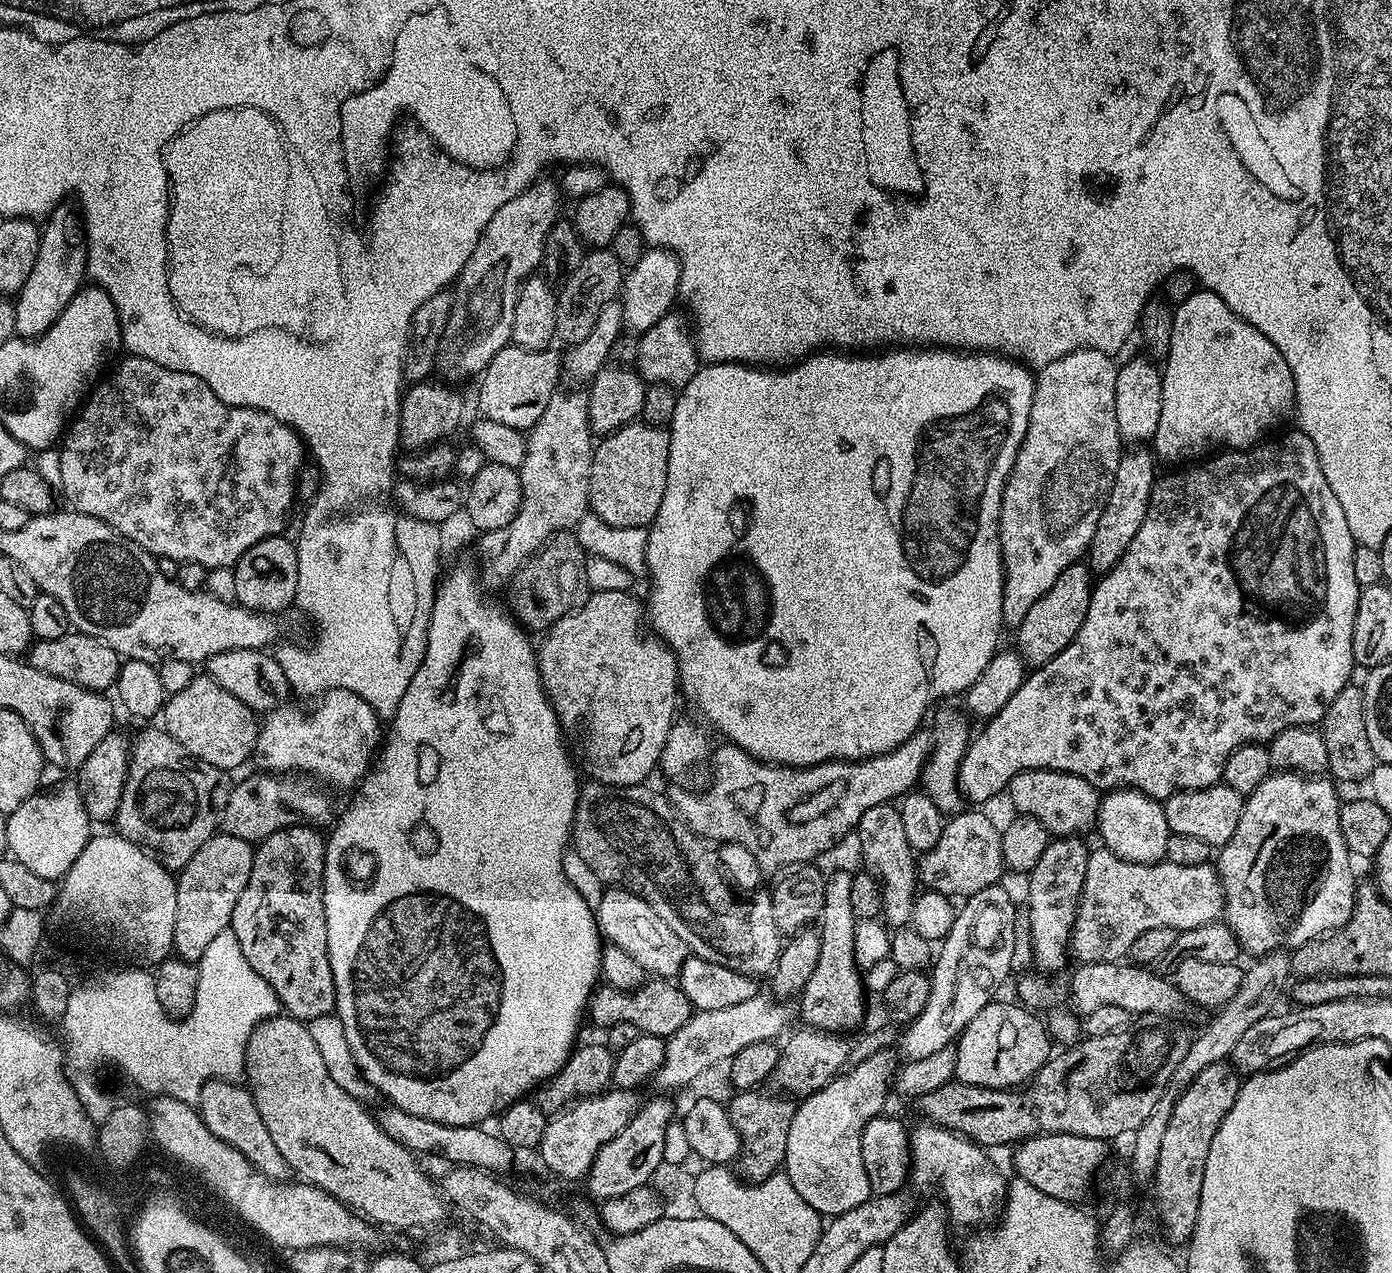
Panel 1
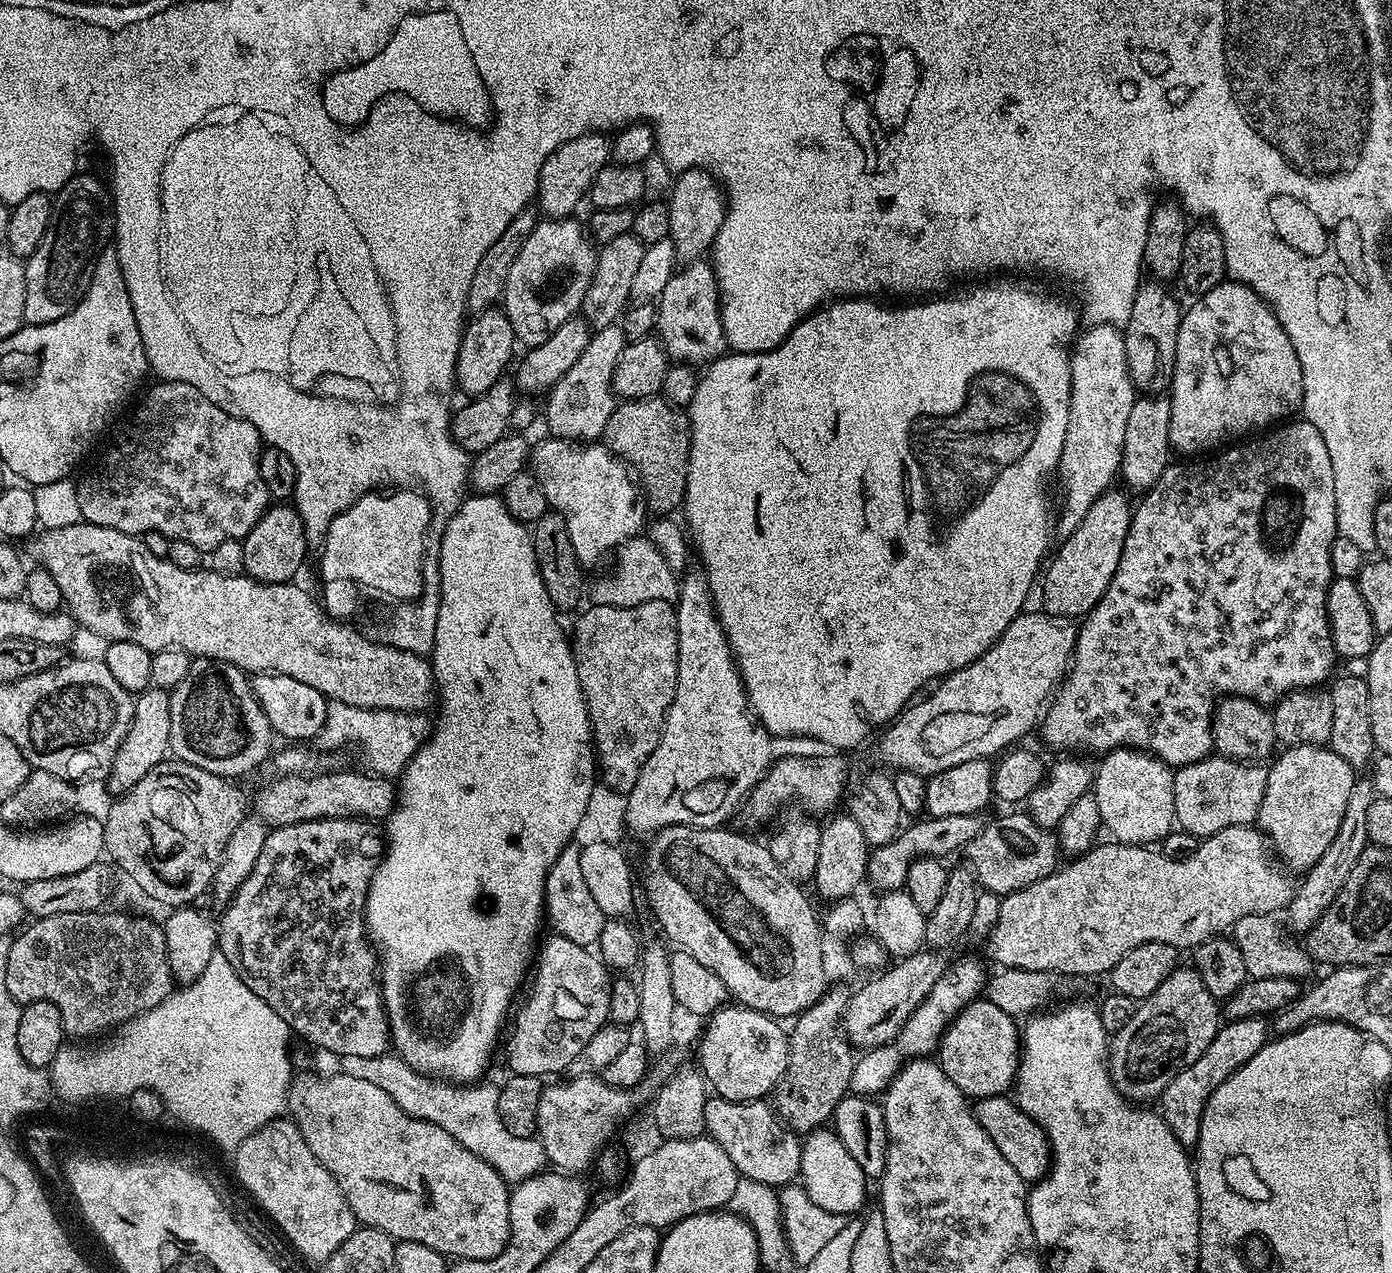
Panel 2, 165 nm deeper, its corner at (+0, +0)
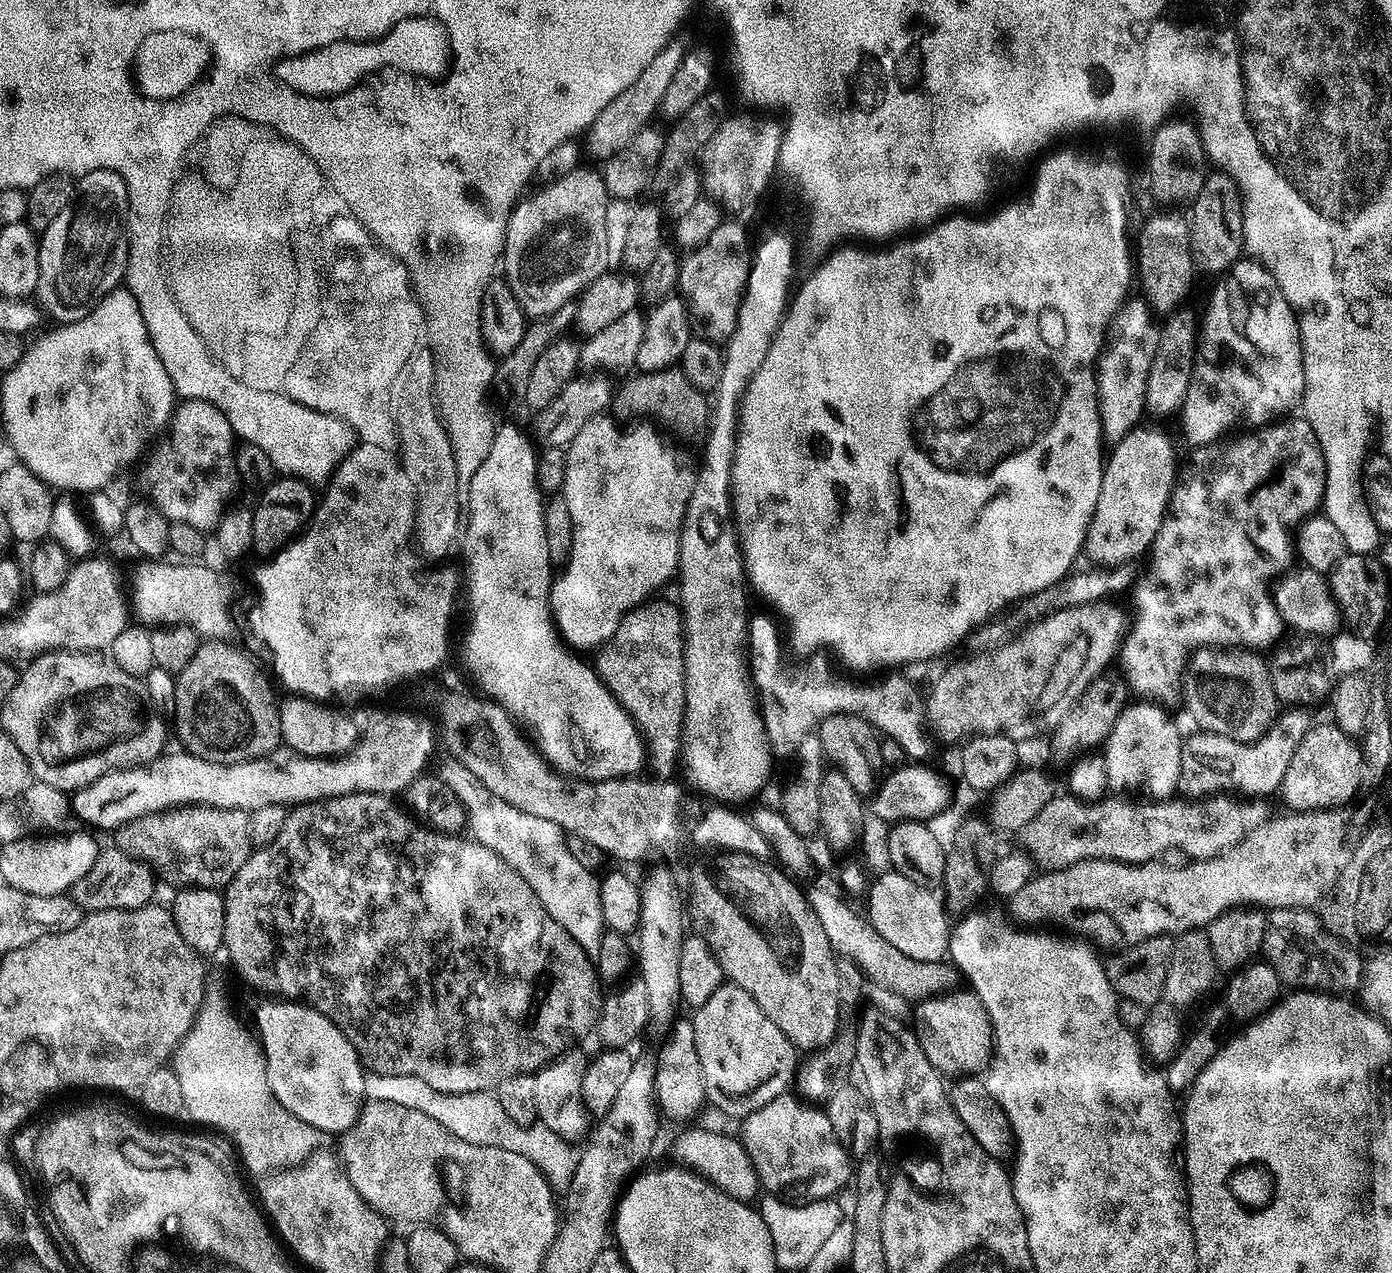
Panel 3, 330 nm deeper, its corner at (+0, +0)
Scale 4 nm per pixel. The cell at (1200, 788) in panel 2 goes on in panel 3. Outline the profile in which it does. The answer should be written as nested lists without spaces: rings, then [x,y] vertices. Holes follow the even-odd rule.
[[[1292,706],[1281,711],[1272,721],[1272,727],[1262,738],[1253,744],[1239,744],[1225,736],[1216,736],[1213,732],[1193,731],[1193,736],[1185,735],[1182,746],[1182,774],[1178,774],[1178,792],[1184,798],[1203,798],[1217,794],[1239,794],[1244,798],[1268,798],[1280,787],[1282,778],[1286,778],[1286,766],[1290,766],[1290,758],[1294,758],[1294,750],[1302,738],[1306,738],[1308,729],[1312,727],[1313,717],[1307,716],[1305,709]]]

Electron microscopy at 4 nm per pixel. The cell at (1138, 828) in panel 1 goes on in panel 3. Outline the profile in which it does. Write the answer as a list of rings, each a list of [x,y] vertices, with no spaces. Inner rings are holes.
[[[1135,702],[1129,703],[1125,708],[1121,710],[1118,714],[1118,718],[1114,722],[1114,726],[1112,727],[1112,732],[1107,738],[1106,743],[1102,748],[1102,755],[1104,757],[1104,761],[1106,762],[1106,774],[1108,775],[1108,786],[1109,789],[1115,790],[1117,788],[1117,793],[1120,794],[1132,794],[1128,792],[1141,792],[1141,797],[1151,798],[1153,801],[1157,800],[1166,800],[1172,797],[1175,797],[1178,792],[1178,774],[1182,774],[1182,746],[1184,745],[1182,739],[1182,731],[1180,732],[1180,728],[1175,724],[1174,721],[1168,717],[1169,709],[1167,707],[1161,706],[1155,702],[1136,702],[1140,704],[1135,704]]]

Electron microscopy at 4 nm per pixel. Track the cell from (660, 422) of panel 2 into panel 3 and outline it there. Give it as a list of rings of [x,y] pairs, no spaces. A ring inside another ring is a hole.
[[[678,366],[632,375],[627,377],[629,380],[621,388],[619,385],[615,389],[612,397],[610,412],[617,421],[636,422],[641,418],[651,418],[661,425],[669,424],[674,431],[681,432],[684,436],[699,437],[707,429],[710,415],[709,397],[690,386],[690,378],[686,378],[686,374]]]

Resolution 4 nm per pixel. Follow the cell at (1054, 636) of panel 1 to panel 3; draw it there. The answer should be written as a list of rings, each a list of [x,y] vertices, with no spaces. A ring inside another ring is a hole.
[[[1131,428],[1121,440],[1111,445],[1104,462],[1102,490],[1098,490],[1098,506],[1094,508],[1092,522],[1088,527],[1088,537],[1084,540],[1086,556],[1096,566],[1115,566],[1132,564],[1140,555],[1152,547],[1168,514],[1168,505],[1172,503],[1172,492],[1176,489],[1178,464],[1176,468],[1176,444],[1160,428]]]

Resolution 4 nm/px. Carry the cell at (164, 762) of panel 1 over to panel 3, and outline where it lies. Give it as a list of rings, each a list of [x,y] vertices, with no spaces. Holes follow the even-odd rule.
[[[189,806],[158,812],[124,824],[114,836],[115,847],[148,865],[161,881],[193,888],[227,888],[254,851],[248,813],[225,808]]]

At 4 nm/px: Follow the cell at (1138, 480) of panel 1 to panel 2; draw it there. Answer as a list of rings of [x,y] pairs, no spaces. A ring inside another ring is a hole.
[[[1164,394],[1141,395],[1130,409],[1130,418],[1126,421],[1126,442],[1122,446],[1122,462],[1119,475],[1129,484],[1127,487],[1137,494],[1143,494],[1153,488],[1162,478],[1174,456],[1170,442],[1170,406],[1171,399]]]

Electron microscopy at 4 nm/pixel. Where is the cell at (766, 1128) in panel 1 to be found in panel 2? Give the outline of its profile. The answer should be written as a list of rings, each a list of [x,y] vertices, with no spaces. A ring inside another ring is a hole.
[[[836,984],[833,988],[831,985],[820,995],[818,1002],[814,1002],[806,1011],[795,1017],[793,1024],[796,1025],[788,1032],[788,1065],[774,1089],[774,1111],[797,1134],[814,1132],[817,1128],[827,1125],[835,1117],[838,1102],[842,1102],[845,1096],[849,1095],[857,1062],[854,1049],[842,1031],[849,995],[849,989],[844,989],[842,985]]]

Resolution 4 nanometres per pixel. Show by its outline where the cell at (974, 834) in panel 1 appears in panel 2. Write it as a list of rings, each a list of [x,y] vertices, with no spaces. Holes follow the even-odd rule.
[[[1023,811],[1004,816],[997,824],[985,823],[982,831],[968,843],[967,863],[981,889],[1003,898],[1056,871],[1062,853],[1057,837],[1049,829],[1038,826]]]

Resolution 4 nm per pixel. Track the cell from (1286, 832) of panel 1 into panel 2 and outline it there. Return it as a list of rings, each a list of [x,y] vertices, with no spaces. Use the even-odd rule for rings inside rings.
[[[1293,744],[1283,751],[1268,768],[1258,827],[1270,841],[1275,855],[1285,865],[1288,863],[1293,873],[1303,874],[1315,866],[1318,858],[1326,854],[1326,846],[1334,842],[1334,834],[1338,834],[1338,826],[1342,826],[1342,813],[1346,811],[1346,802],[1358,779],[1358,772],[1346,762],[1346,758],[1338,758],[1338,754],[1327,746]]]

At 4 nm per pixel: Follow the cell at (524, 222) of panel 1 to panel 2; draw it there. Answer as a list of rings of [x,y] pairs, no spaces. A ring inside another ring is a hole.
[[[587,132],[578,138],[570,138],[562,146],[558,146],[542,162],[538,176],[536,196],[538,208],[545,217],[563,220],[571,217],[572,212],[580,204],[580,199],[589,195],[592,179],[607,166],[612,158],[613,141],[600,132]]]

